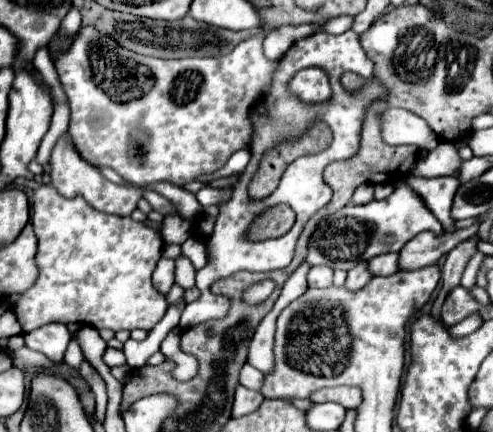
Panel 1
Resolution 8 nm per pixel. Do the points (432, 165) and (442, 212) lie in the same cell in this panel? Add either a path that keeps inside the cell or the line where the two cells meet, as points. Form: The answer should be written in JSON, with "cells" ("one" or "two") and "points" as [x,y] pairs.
{"cells":"two","points":[[409,174],[427,178],[436,178],[459,174]]}

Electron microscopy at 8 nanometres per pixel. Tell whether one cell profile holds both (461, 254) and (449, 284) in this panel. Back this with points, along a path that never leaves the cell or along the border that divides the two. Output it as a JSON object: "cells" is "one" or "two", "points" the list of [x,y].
{"cells":"one","points":[[450,282]]}

